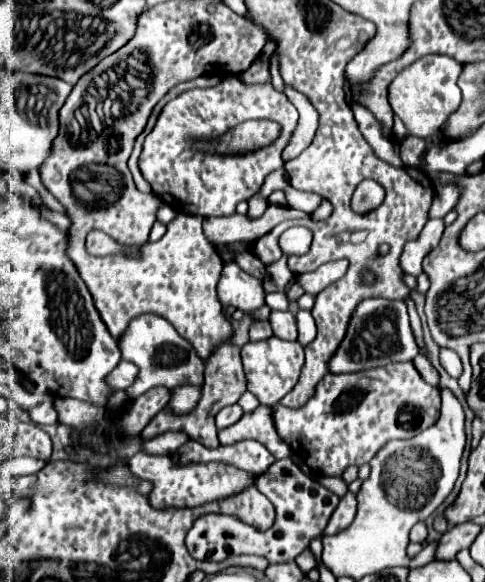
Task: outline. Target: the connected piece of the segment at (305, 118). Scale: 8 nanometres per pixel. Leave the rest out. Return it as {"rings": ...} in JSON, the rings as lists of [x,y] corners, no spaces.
{"rings":[[[284,89],[284,93],[296,103],[298,113],[300,113],[298,129],[294,131],[294,135],[292,135],[282,153],[284,162],[287,162],[297,157],[312,143],[318,128],[318,111],[316,111],[314,105],[308,101],[308,97],[302,95],[300,91],[296,91],[296,89]]]}

